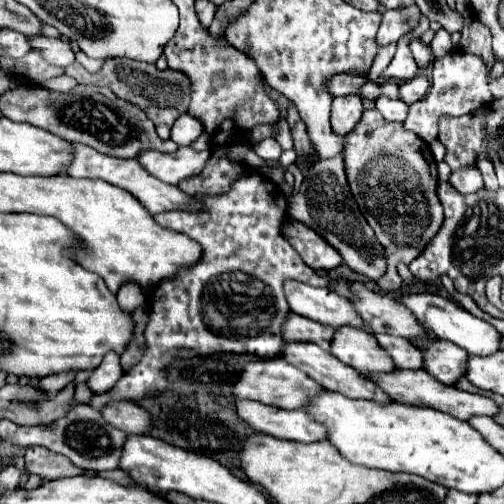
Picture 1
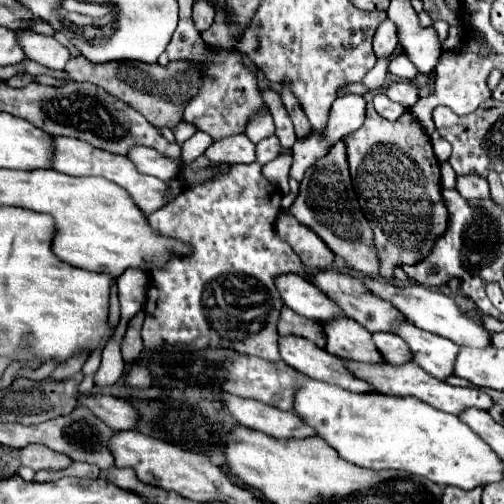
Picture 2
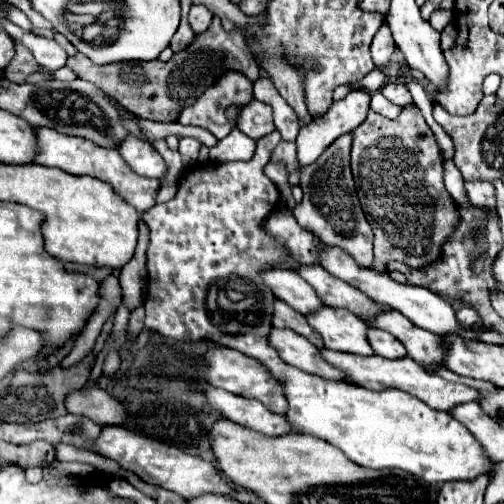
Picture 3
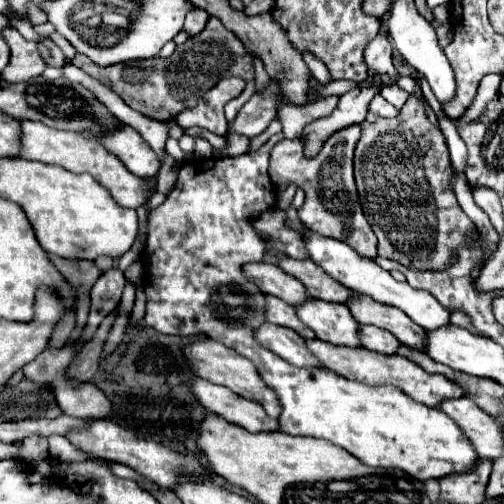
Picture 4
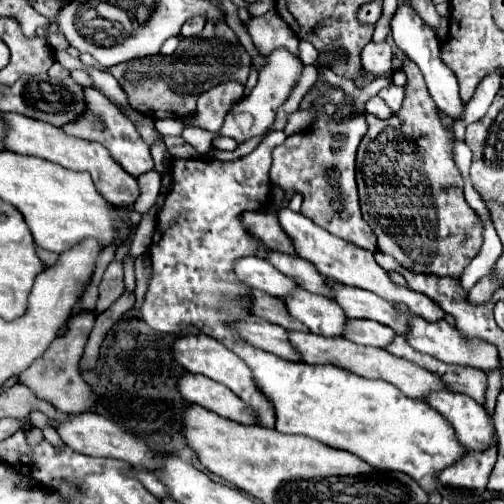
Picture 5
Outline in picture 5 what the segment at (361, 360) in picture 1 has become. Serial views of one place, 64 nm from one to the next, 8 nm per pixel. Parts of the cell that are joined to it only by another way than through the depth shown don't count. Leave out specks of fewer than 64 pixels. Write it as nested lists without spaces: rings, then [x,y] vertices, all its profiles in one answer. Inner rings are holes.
[[[296,288],[292,296],[288,296],[286,306],[290,316],[304,322],[314,334],[342,338],[346,332],[348,316],[332,298],[324,298],[318,294],[310,294],[304,288]]]

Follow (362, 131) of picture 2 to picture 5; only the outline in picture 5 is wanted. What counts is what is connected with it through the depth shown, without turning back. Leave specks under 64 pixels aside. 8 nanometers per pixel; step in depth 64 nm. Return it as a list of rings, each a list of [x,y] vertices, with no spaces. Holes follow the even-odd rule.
[[[410,60],[404,62],[402,70],[408,76],[408,86],[400,112],[396,112],[388,120],[366,116],[368,132],[362,138],[356,156],[356,182],[360,192],[362,216],[378,236],[378,250],[392,256],[410,272],[460,276],[472,262],[472,258],[480,252],[482,224],[464,200],[464,180],[452,158],[452,134],[438,120],[436,104],[424,88],[422,72]]]

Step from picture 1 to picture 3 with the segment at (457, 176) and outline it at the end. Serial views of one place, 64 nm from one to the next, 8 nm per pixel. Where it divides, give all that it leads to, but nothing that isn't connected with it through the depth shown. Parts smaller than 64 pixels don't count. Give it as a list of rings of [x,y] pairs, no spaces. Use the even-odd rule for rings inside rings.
[[[474,180],[474,182],[464,182],[466,188],[466,196],[472,204],[482,206],[482,208],[492,208],[496,206],[496,198],[494,198],[494,186],[490,182],[482,182],[482,180]]]

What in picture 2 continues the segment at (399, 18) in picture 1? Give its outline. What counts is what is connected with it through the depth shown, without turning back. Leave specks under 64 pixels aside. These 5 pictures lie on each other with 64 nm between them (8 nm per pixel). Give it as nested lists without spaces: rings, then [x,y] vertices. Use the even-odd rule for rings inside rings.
[[[384,20],[376,34],[374,34],[374,52],[376,56],[392,56],[394,48],[398,46],[398,40],[396,40],[396,24],[392,24],[392,20]]]

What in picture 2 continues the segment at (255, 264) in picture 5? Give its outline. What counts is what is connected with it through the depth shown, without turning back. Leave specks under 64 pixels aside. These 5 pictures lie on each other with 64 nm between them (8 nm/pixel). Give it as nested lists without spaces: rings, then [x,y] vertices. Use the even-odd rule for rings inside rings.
[[[296,274],[278,276],[276,288],[278,288],[282,300],[286,302],[286,306],[292,308],[294,312],[300,312],[300,316],[308,316],[322,324],[344,316],[344,312],[340,312],[338,304],[328,300],[328,296],[324,296],[324,292],[320,292],[320,288],[316,288],[312,282],[300,278]]]

